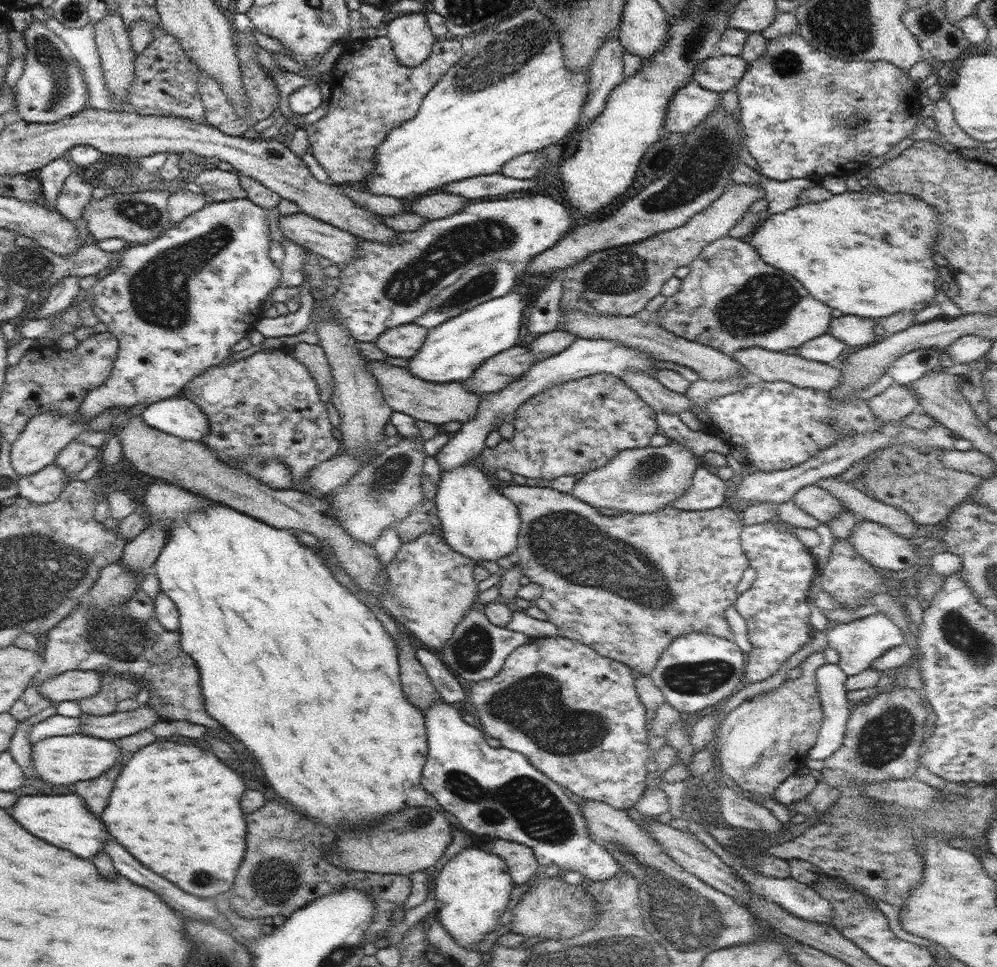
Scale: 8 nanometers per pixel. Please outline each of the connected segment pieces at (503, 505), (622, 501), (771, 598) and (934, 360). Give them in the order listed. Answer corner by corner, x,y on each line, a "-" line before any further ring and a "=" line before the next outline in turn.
478,460
466,461
454,469
441,469
435,503
442,536
454,551
474,560
494,560
512,555
521,527
518,507
498,491
498,481
=
676,441
660,447
648,445
624,449
614,455
609,463
600,468
589,469
584,477
576,479
572,495
596,508
648,514
680,498
692,484
696,469
702,464
689,448
=
774,521
745,523
741,545
755,572
755,580
745,593
737,596
735,608
746,621
752,651
747,654
744,683
770,678
788,658
810,643
815,629
810,624
807,593
817,574
810,549
794,533
778,530
=
919,348
899,356
894,360
894,364
886,367
884,374
891,376
894,384
910,386
938,365
940,350

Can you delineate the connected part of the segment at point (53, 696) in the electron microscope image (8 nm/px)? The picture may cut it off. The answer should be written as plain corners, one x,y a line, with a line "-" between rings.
69,670
50,677
38,685
38,692
57,704
64,700
92,698
102,687
99,671

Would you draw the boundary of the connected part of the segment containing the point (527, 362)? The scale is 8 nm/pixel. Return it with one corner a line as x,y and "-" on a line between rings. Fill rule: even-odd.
514,346
486,359
475,374
464,381
468,391
481,396
496,393
510,384
519,382
537,360
529,347

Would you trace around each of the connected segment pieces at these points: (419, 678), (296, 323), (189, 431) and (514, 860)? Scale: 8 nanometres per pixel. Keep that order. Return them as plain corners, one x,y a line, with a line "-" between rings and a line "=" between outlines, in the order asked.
399,626
399,672
402,688
410,704
414,704
422,715
426,715
436,700
443,700
432,684
426,669
415,656
415,648
406,638
406,628
=
304,274
304,280
299,289
300,307
298,307
298,310
275,318
260,316
260,320
255,323
254,329
265,337
274,338
294,336
294,334
304,332
311,322
310,316
314,310
314,297
310,294
310,282
308,282
306,274
=
182,395
150,403
141,415
146,424
184,439
202,441
210,431
204,412
=
496,840
490,844
490,853
496,855
507,864
507,871
512,876
515,886
525,887
539,874
538,861
533,856
532,848
510,840

